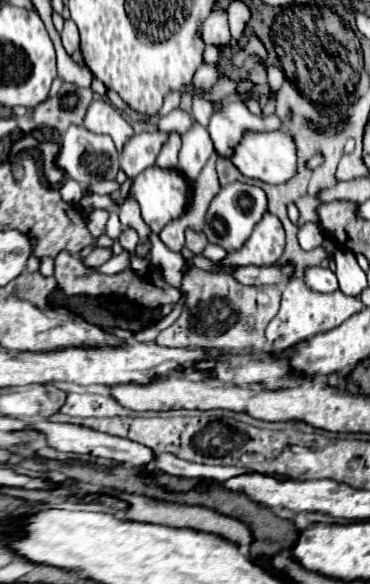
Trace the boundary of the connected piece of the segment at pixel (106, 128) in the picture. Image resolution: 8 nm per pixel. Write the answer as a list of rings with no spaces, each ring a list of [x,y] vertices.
[[[103,98],[93,100],[93,104],[87,110],[85,122],[83,126],[95,134],[109,134],[117,146],[117,150],[123,150],[123,144],[127,144],[127,140],[131,136],[135,136],[135,130],[131,128],[131,124],[121,116],[119,110],[115,110],[109,102],[105,102]]]

